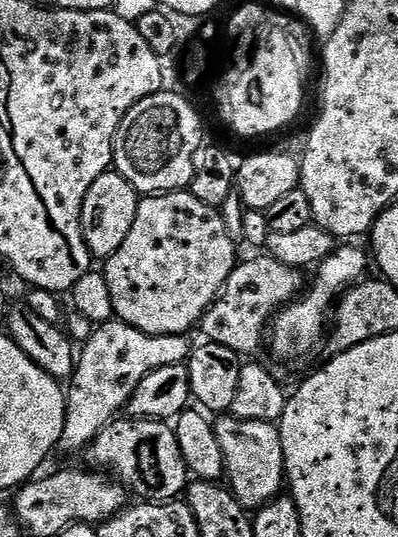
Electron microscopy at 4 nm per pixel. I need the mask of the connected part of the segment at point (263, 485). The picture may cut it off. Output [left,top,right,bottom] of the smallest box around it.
[214,416,285,512]

